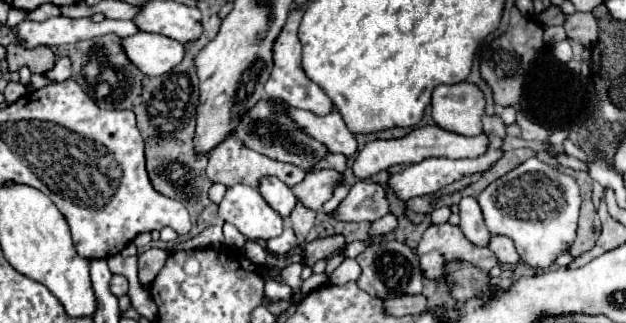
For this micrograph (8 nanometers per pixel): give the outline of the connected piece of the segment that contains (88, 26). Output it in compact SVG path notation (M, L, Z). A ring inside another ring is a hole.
M51 17L43 23L37 21L21 21L17 25L17 35L23 39L23 45L37 47L37 45L67 45L77 43L83 39L91 39L97 35L114 33L119 37L131 37L139 31L139 27L132 20L113 20L105 18L101 22L91 21L89 17Z

